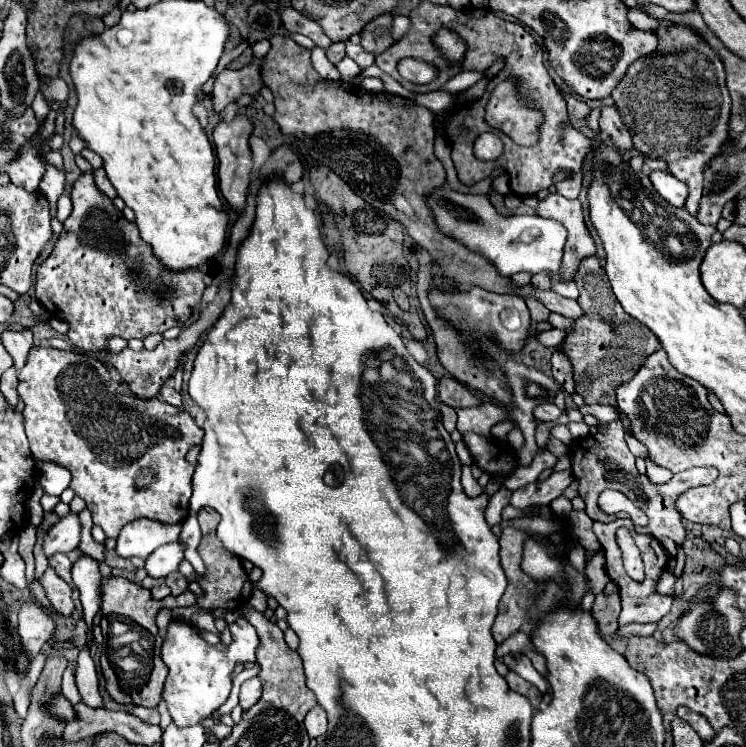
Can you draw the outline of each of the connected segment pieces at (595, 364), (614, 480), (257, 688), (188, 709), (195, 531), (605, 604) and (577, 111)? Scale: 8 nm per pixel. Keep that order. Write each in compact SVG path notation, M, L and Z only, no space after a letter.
M591 256L581 262L575 284L581 292L577 302L581 304L583 316L575 320L573 332L567 334L563 342L563 350L573 364L575 390L583 396L585 404L611 404L617 408L615 390L629 382L643 362L661 348L661 344L645 324L633 320L633 316L621 308L609 288L605 262L599 256Z
M613 420L607 424L605 430L599 430L597 434L591 434L583 440L575 440L571 442L571 468L573 468L573 476L575 480L579 480L579 496L585 500L587 504L587 516L591 520L597 522L609 522L611 518L607 514L603 514L597 508L597 498L603 490L611 488L611 490L619 490L623 492L637 508L641 508L647 518L647 534L653 538L661 538L667 536L671 540L675 540L677 544L683 544L685 536L687 536L687 528L683 524L681 514L677 512L675 506L675 498L681 496L683 492L687 492L693 486L703 486L703 484L711 484L717 478L717 470L715 468L689 468L685 472L673 474L673 478L665 484L651 484L651 480L647 478L647 474L639 474L639 470L635 468L635 456L631 454L627 442L625 442L625 430L621 420Z
M257 678L247 680L247 708L251 708L261 698L261 682Z
M237 618L237 622L229 625L232 641L229 648L225 648L223 644L217 646L209 646L201 636L199 630L191 624L191 622L171 622L167 626L167 640L163 642L163 660L169 668L167 680L165 680L165 690L163 690L163 698L167 700L169 712L173 714L173 718L181 724L177 726L193 726L197 724L201 718L211 716L229 696L231 692L231 670L238 663L255 662L255 648L259 646L259 636L257 630L245 620L245 618Z
M189 512L187 520L181 526L181 542L185 542L185 560L195 568L197 574L205 574L205 564L197 554L197 546L201 542L201 528L197 522L197 512Z
M601 592L595 598L593 616L599 622L599 628L601 628L603 636L615 634L619 630L619 622L617 622L619 614L621 614L621 598L617 594L605 594L605 592Z
M563 94L563 96L565 96L567 106L569 106L569 120L571 120L571 126L577 128L581 134L589 136L589 140L593 140L593 136L597 136L597 132L585 128L585 116L589 116L591 108L589 108L585 102L581 102L581 100L577 100L577 98L569 96L569 94Z

